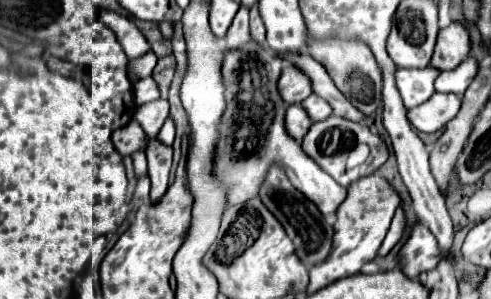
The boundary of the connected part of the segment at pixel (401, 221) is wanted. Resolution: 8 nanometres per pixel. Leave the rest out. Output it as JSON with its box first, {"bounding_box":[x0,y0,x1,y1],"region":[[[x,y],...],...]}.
{"bounding_box":[380,204,406,256],"region":[[[402,204],[396,208],[396,214],[394,214],[394,218],[392,218],[392,224],[390,224],[390,230],[388,230],[388,234],[386,234],[386,238],[384,238],[384,242],[382,242],[382,246],[380,246],[380,256],[386,256],[398,242],[400,242],[400,238],[402,238],[402,234],[404,234],[404,228],[406,228],[406,216],[404,216],[404,208],[402,208]]]}

